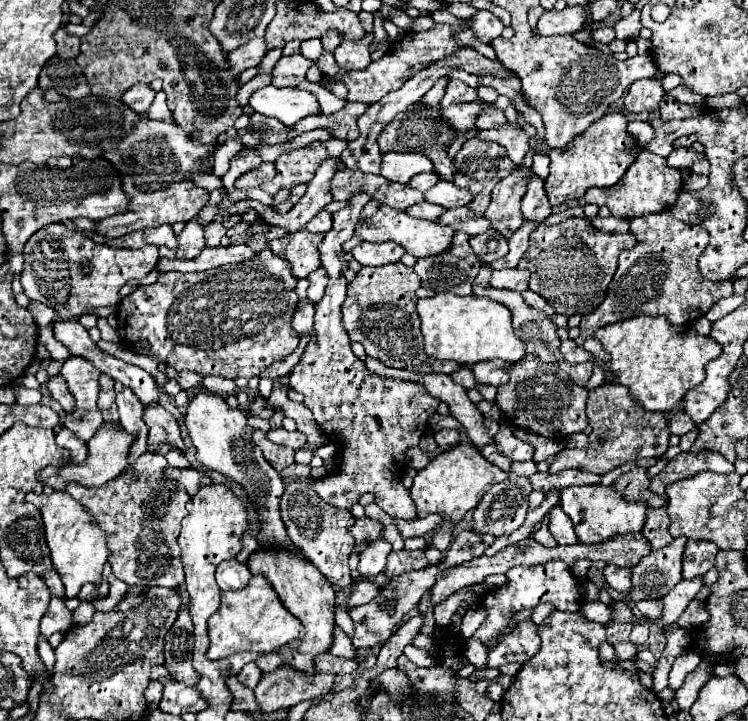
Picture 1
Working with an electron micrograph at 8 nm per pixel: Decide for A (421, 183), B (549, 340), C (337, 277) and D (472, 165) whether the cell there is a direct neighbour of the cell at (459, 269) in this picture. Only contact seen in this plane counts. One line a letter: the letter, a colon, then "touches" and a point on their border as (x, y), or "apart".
A: apart
B: touches (474, 277)
C: apart
D: apart

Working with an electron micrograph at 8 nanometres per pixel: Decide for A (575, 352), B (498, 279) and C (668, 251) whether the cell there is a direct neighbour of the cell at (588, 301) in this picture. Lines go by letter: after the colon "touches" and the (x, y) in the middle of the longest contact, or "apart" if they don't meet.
A: apart
B: touches (527, 271)
C: touches (614, 272)

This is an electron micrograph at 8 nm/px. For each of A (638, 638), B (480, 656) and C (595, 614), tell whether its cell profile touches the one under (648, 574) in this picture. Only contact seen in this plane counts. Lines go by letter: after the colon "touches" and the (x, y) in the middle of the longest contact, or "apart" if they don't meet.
A: apart
B: apart
C: apart

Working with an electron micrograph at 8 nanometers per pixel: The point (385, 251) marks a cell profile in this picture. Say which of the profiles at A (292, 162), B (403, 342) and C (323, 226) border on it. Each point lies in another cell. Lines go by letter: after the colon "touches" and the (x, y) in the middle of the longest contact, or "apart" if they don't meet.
A: apart
B: touches (381, 264)
C: apart

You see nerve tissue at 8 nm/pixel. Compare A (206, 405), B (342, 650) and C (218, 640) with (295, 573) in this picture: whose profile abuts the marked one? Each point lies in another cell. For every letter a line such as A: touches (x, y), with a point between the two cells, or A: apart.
A: touches (279, 551)
B: touches (333, 639)
C: touches (282, 603)

